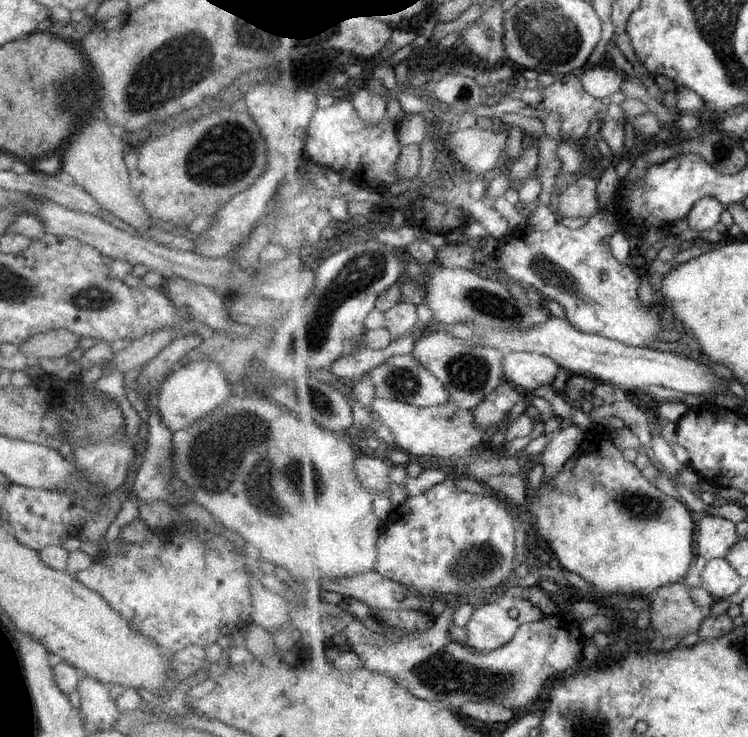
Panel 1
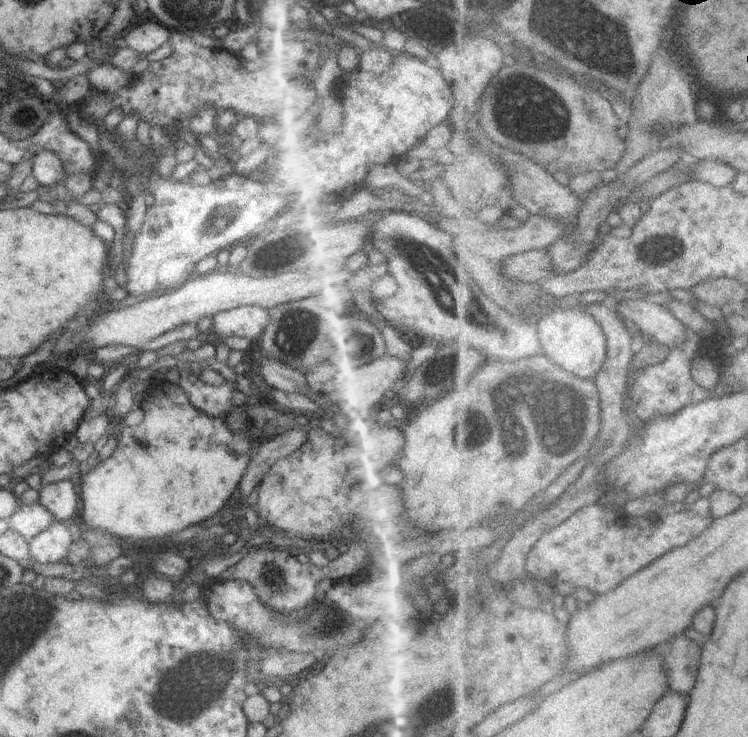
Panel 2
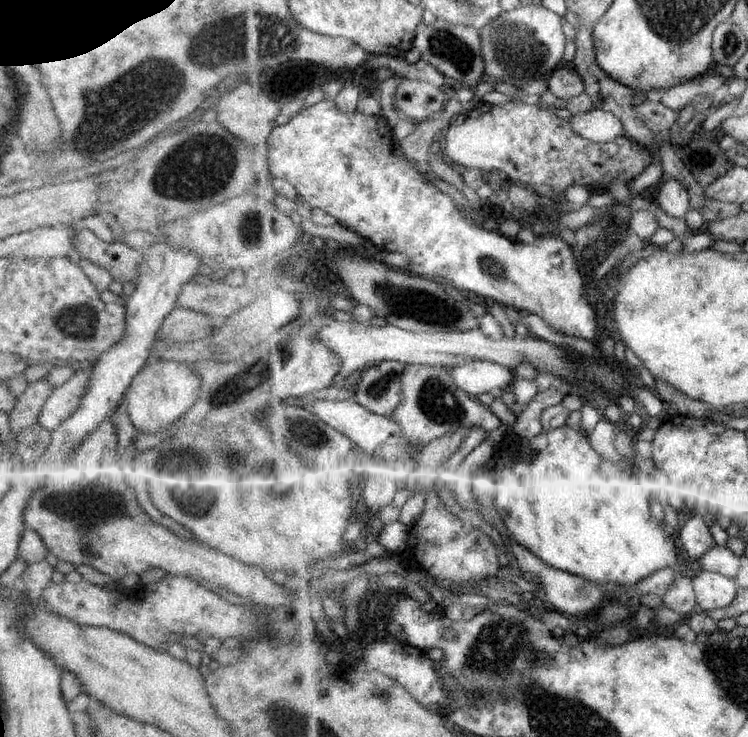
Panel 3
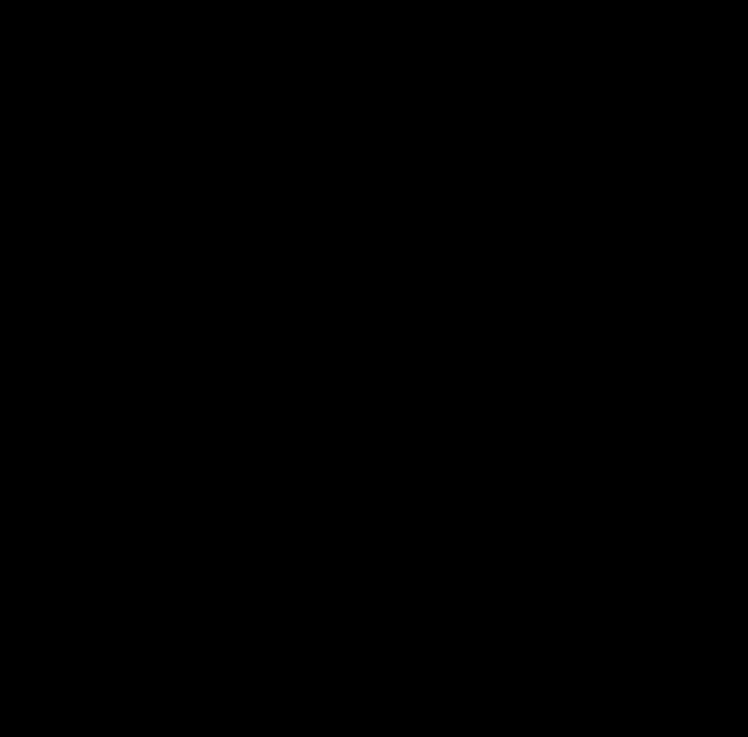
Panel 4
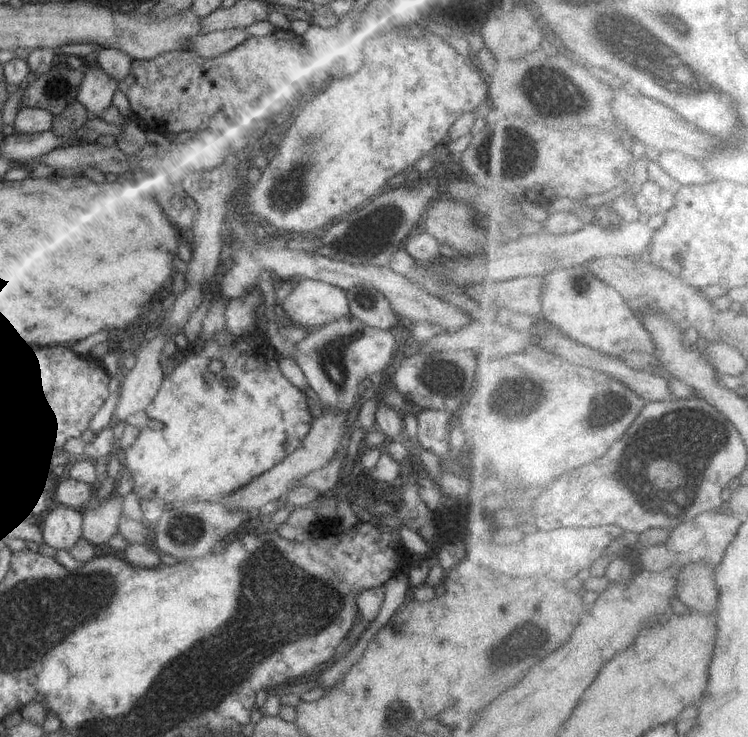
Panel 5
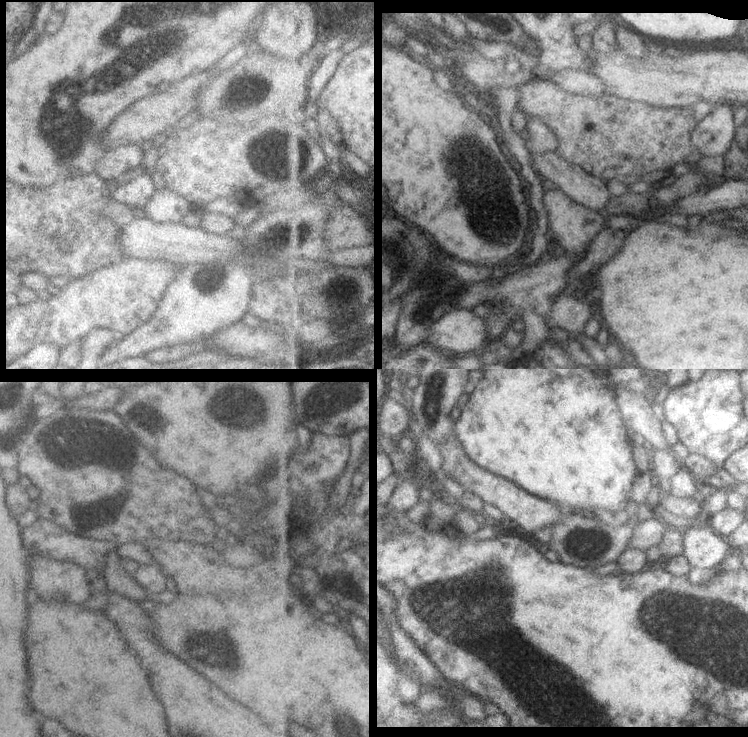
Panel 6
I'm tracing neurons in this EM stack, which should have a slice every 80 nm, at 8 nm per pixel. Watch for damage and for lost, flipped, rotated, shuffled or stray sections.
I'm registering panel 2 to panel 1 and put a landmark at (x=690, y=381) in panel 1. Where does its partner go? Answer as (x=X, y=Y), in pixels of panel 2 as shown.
(x=72, y=344)

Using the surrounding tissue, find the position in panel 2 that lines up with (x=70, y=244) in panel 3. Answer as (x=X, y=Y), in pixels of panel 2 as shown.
(x=655, y=176)

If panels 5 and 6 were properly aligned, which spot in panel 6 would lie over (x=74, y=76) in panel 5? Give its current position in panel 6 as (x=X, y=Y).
(x=735, y=130)

